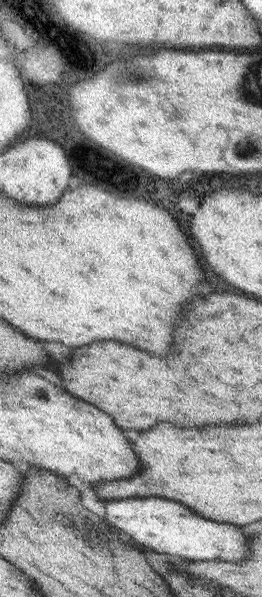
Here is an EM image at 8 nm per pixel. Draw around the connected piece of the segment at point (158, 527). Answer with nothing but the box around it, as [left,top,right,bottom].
[105,497,246,562]

